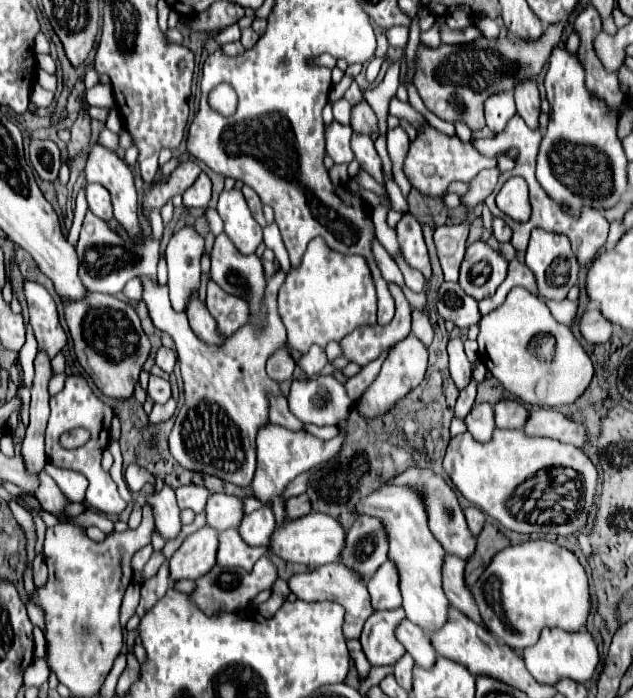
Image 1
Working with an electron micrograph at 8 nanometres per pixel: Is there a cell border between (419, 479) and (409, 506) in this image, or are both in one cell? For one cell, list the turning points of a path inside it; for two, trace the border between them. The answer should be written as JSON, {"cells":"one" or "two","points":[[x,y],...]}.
{"cells":"two","points":[[388,484],[406,486],[406,488],[411,488],[414,492],[418,493],[418,496],[421,497],[420,502],[425,506],[428,527]]}

